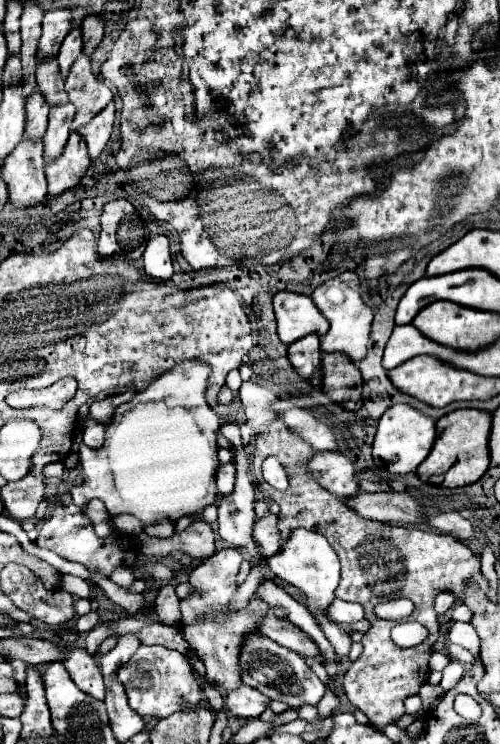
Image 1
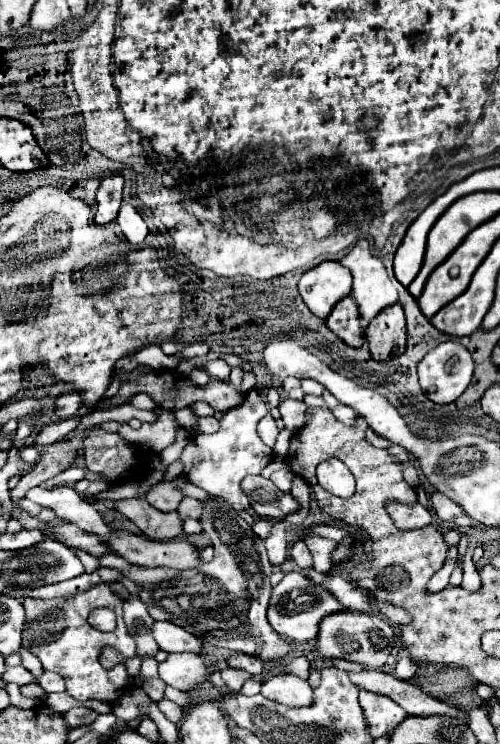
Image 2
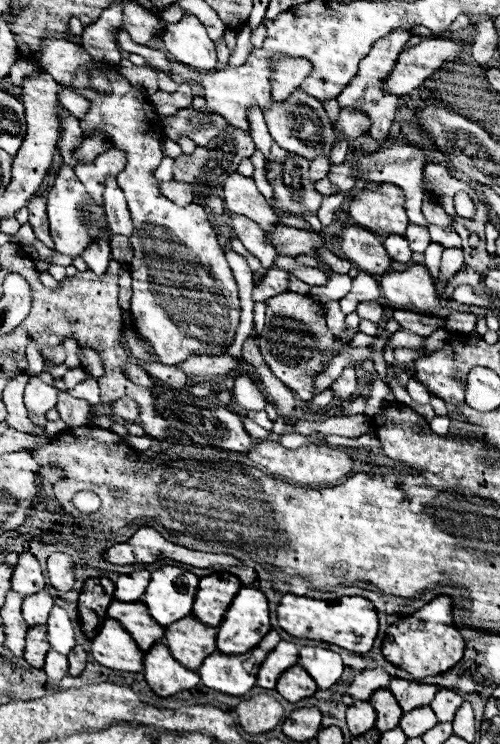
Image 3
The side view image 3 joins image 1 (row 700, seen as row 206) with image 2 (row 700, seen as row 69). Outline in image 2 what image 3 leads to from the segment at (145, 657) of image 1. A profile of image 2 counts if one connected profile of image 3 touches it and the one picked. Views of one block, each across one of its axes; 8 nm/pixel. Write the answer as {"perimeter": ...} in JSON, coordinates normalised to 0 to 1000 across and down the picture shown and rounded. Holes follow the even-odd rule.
{"perimeter":[[[192,785],[188,790],[160,796],[136,804],[40,804],[52,820],[52,839],[44,849],[44,868],[56,871],[84,890],[88,901],[116,903],[132,914],[132,930],[152,941],[204,941],[232,944],[256,925],[256,906],[244,892],[212,901],[200,892],[200,879],[208,871],[228,871],[240,882],[264,884],[272,882],[268,858],[252,849],[252,839],[244,833],[244,806],[228,801],[216,785]],[[188,817],[220,817],[232,825],[232,847],[196,849],[176,839],[176,825]]]}

